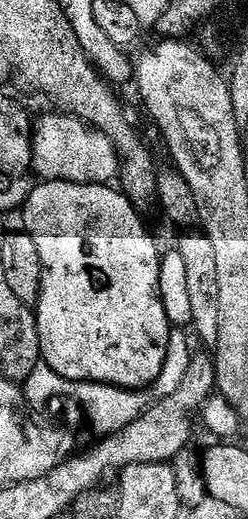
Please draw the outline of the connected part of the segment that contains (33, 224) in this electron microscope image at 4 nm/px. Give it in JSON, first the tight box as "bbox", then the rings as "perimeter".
{"bbox":[22,181,174,391],"perimeter":[[[44,181],[33,188],[32,194],[22,206],[24,213],[23,232],[29,233],[38,246],[38,259],[42,259],[42,279],[40,280],[40,300],[34,306],[36,326],[40,336],[40,356],[43,364],[49,365],[58,375],[68,381],[91,381],[98,385],[110,385],[118,389],[140,391],[155,386],[168,358],[168,344],[174,332],[166,319],[166,307],[160,298],[160,259],[162,249],[156,246],[154,238],[148,234],[144,221],[135,204],[124,196],[119,188],[111,184],[79,185],[69,181]]]}

